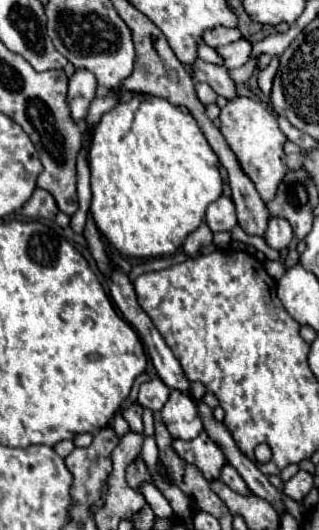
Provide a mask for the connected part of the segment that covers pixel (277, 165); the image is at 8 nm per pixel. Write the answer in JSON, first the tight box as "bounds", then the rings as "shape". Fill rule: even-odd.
{"bounds":[220,97,288,203],"shape":[[[236,97],[220,111],[220,123],[222,123],[220,131],[222,131],[228,147],[234,151],[242,171],[252,179],[262,201],[268,203],[273,200],[280,181],[284,179],[284,175],[288,171],[286,155],[282,149],[286,143],[286,137],[280,131],[276,117],[260,101],[254,101],[250,97]]]}

